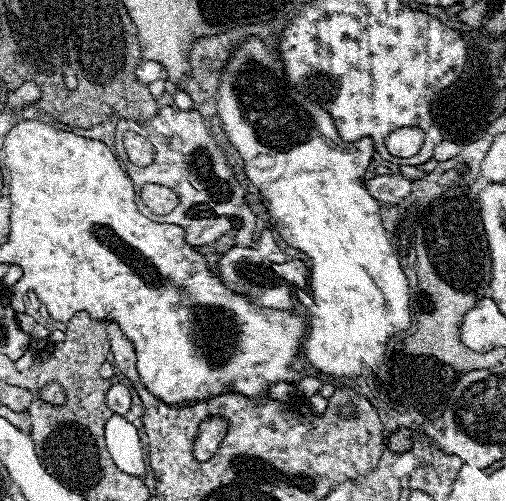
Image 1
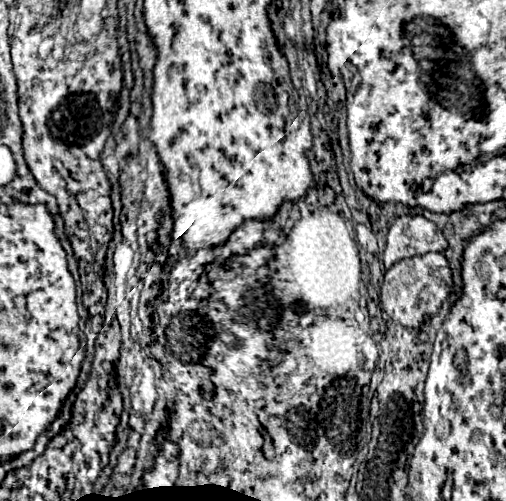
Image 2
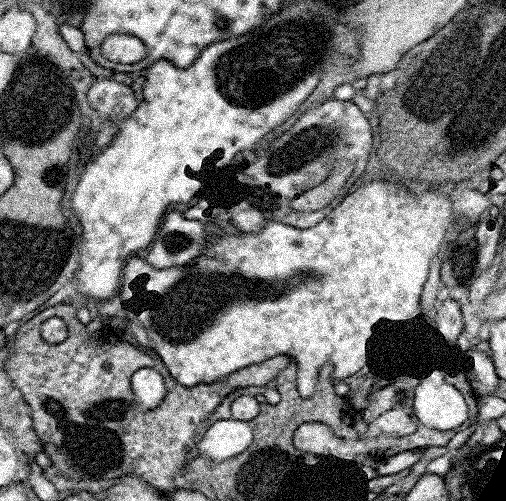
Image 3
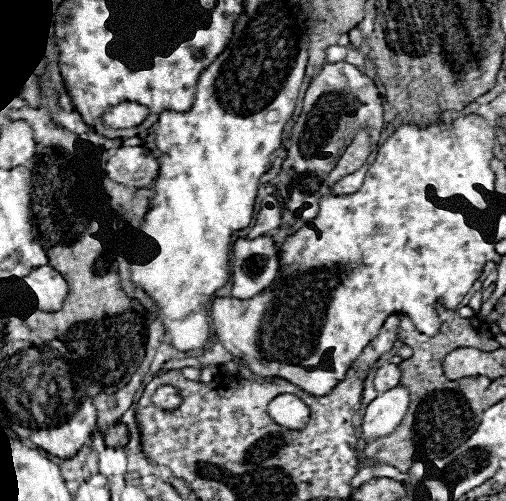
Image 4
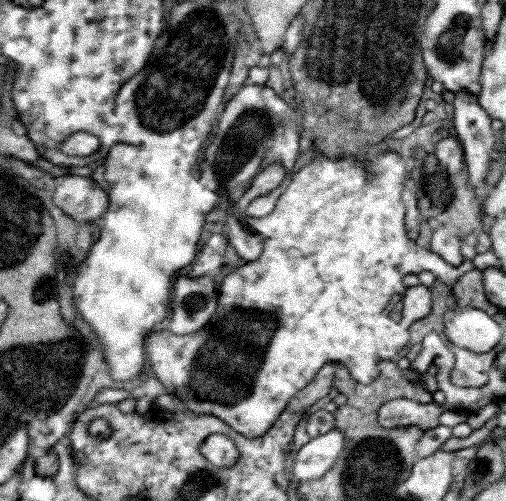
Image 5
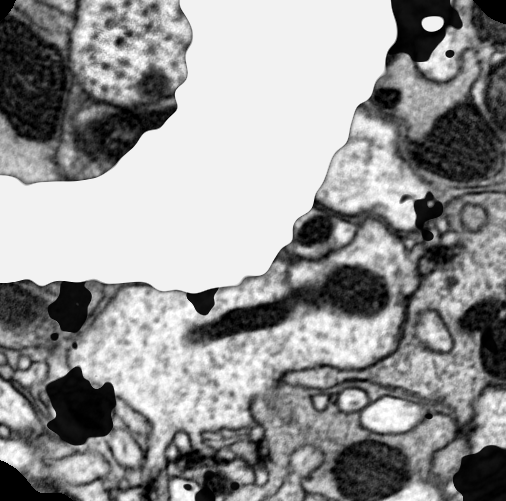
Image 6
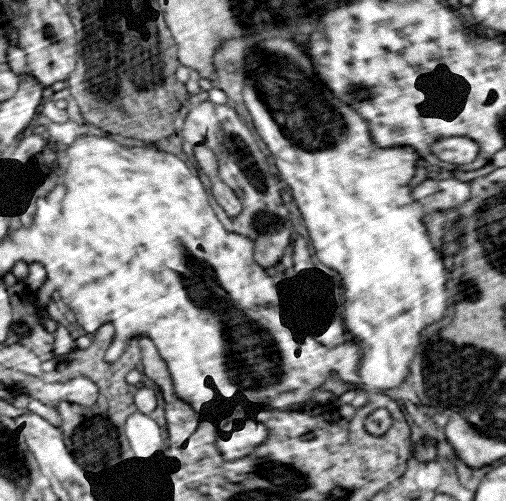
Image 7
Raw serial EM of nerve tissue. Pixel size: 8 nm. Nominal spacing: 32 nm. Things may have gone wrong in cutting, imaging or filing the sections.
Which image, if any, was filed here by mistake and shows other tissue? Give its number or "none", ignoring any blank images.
2

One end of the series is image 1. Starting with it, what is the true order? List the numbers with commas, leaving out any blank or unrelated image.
1, 6, 7, 3, 4, 5

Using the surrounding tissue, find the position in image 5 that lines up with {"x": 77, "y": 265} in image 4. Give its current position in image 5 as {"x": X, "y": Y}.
{"x": 18, "y": 291}

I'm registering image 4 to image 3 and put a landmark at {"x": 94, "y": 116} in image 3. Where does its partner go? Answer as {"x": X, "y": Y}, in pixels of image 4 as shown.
{"x": 121, "y": 188}

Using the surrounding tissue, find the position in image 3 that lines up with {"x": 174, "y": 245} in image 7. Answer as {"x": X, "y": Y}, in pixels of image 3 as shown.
{"x": 341, "y": 270}

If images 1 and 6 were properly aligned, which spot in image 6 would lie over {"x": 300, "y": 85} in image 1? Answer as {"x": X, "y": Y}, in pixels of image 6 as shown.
{"x": 140, "y": 103}

